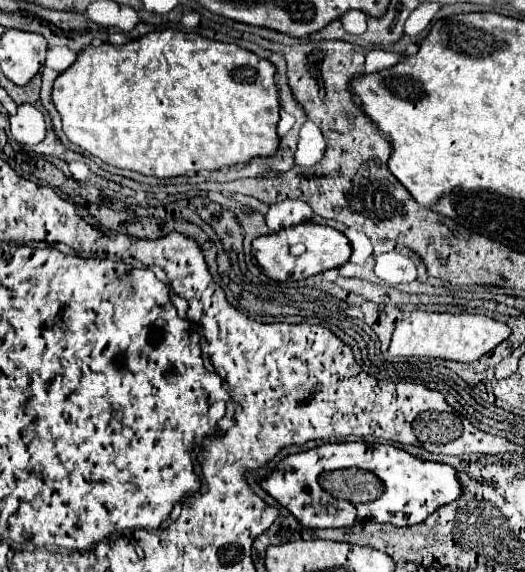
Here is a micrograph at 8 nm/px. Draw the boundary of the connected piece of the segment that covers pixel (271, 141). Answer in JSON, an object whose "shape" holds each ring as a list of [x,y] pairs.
{"shape":[[[163,28],[151,34],[145,34],[139,40],[131,40],[123,46],[113,44],[101,44],[101,46],[89,46],[87,50],[79,52],[79,58],[73,66],[69,66],[53,84],[53,104],[61,114],[63,120],[63,132],[67,138],[81,146],[85,152],[101,158],[105,164],[125,170],[135,170],[141,174],[155,174],[157,178],[171,178],[181,176],[187,172],[199,172],[199,170],[221,170],[235,164],[247,164],[247,160],[255,156],[271,156],[275,148],[279,148],[279,136],[277,136],[277,122],[279,122],[279,96],[275,86],[275,66],[269,60],[259,58],[257,54],[243,50],[235,44],[225,44],[209,38],[201,38],[199,34],[187,34],[173,28]]]}

